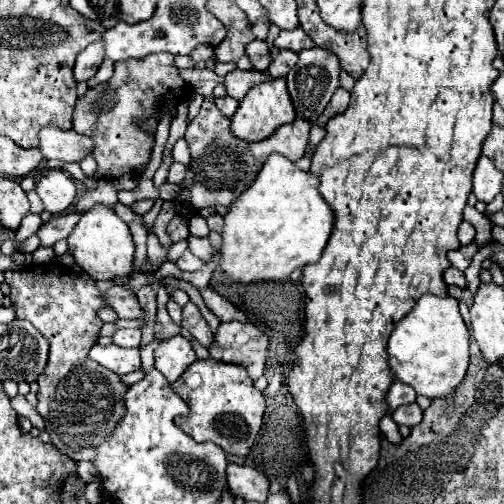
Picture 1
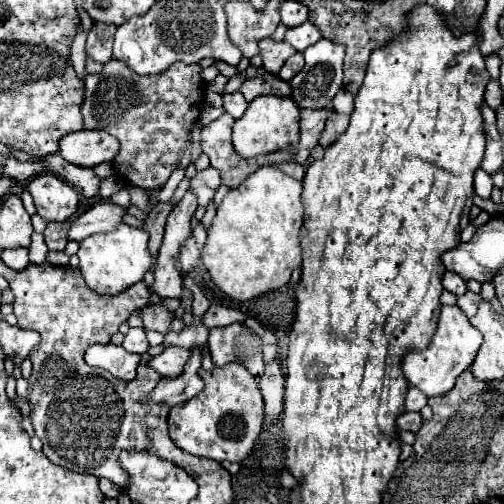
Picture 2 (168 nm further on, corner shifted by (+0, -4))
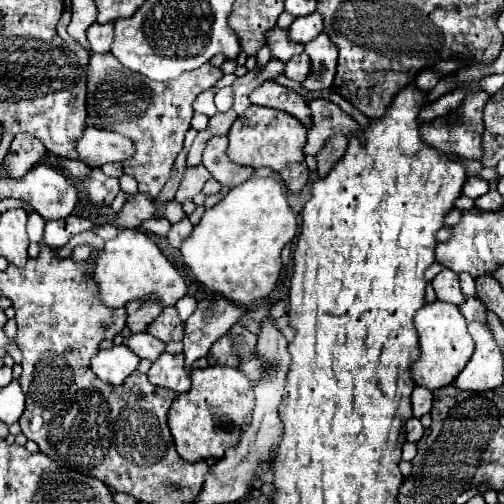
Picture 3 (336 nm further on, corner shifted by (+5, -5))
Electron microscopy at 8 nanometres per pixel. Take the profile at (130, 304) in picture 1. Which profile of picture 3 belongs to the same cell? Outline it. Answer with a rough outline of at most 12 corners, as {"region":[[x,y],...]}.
{"region":[[164,307],[148,333],[164,343],[180,341],[184,323],[176,307]]}

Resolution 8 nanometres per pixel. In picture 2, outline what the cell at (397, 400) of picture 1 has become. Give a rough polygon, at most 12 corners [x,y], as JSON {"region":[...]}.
{"region":[[409,386],[405,406],[419,412],[427,406],[427,396]]}

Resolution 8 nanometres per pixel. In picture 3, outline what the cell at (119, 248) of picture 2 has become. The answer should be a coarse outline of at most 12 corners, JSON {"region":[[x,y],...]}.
{"region":[[120,229],[86,259],[106,307],[158,297],[186,283],[142,231]]}

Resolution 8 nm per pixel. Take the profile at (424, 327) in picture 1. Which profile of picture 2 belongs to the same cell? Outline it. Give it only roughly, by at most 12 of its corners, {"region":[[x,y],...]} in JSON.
{"region":[[443,306],[423,352],[403,374],[425,396],[443,396],[483,344],[459,306]]}

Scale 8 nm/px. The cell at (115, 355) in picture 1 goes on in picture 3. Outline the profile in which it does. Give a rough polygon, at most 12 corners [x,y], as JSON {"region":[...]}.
{"region":[[126,345],[100,349],[92,371],[120,385],[140,363]]}

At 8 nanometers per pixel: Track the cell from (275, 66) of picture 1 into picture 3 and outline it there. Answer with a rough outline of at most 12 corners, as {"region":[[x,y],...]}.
{"region":[[306,53],[286,61],[284,75],[292,81],[306,79],[310,59]]}

